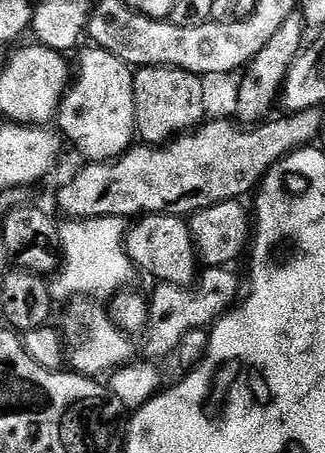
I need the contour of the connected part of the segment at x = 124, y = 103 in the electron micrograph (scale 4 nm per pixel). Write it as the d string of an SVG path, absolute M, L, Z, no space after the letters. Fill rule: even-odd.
M100 48L88 49L81 54L77 79L74 82L72 79L71 85L56 103L56 129L63 135L64 141L68 145L70 142L85 160L113 160L128 150L135 138L133 74L130 67L111 52Z

